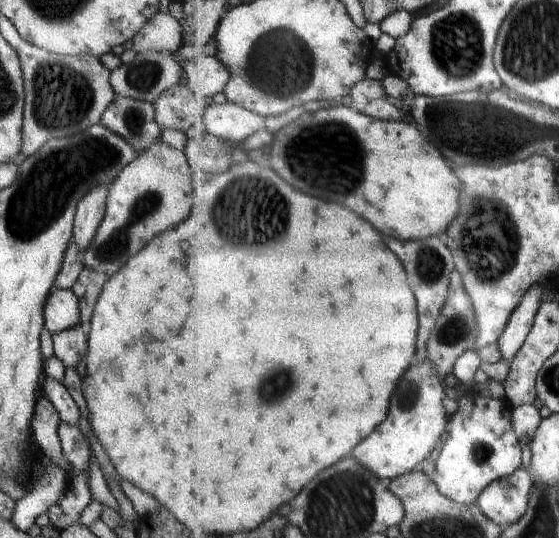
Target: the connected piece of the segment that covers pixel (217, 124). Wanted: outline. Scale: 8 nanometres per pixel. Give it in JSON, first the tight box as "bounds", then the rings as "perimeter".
{"bounds":[199,99,267,145],"perimeter":[[[222,99],[212,102],[205,123],[199,124],[206,124],[211,134],[234,145],[242,144],[243,139],[246,141],[259,129],[267,129],[265,116]]]}

